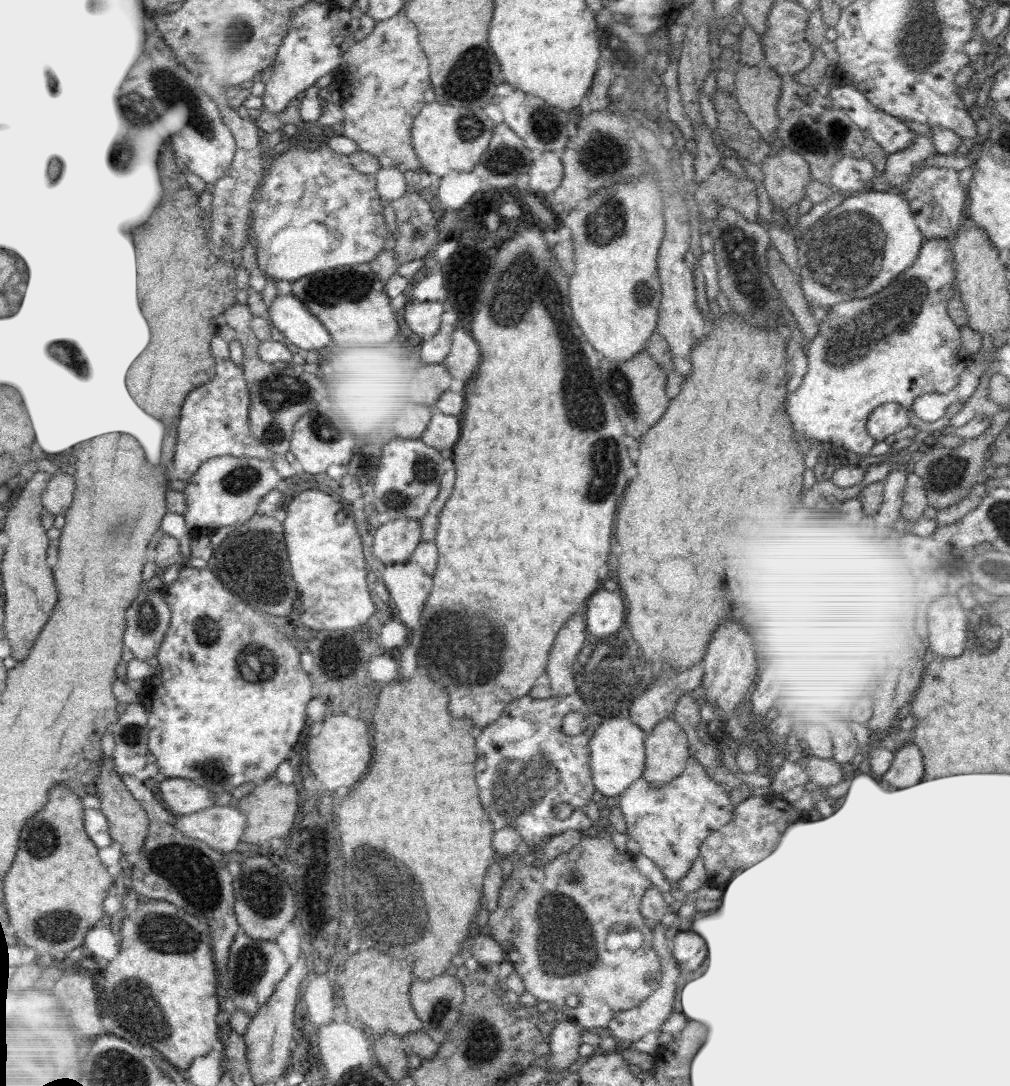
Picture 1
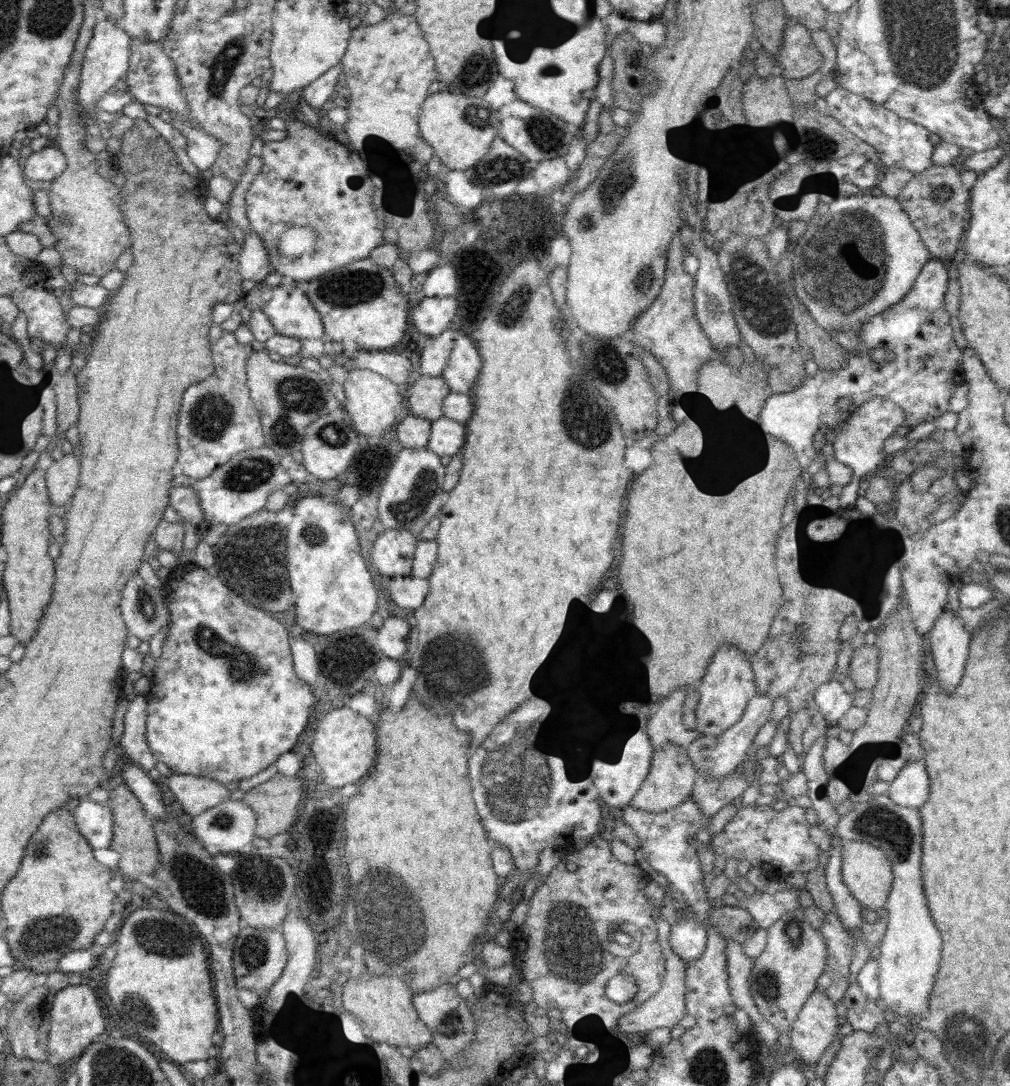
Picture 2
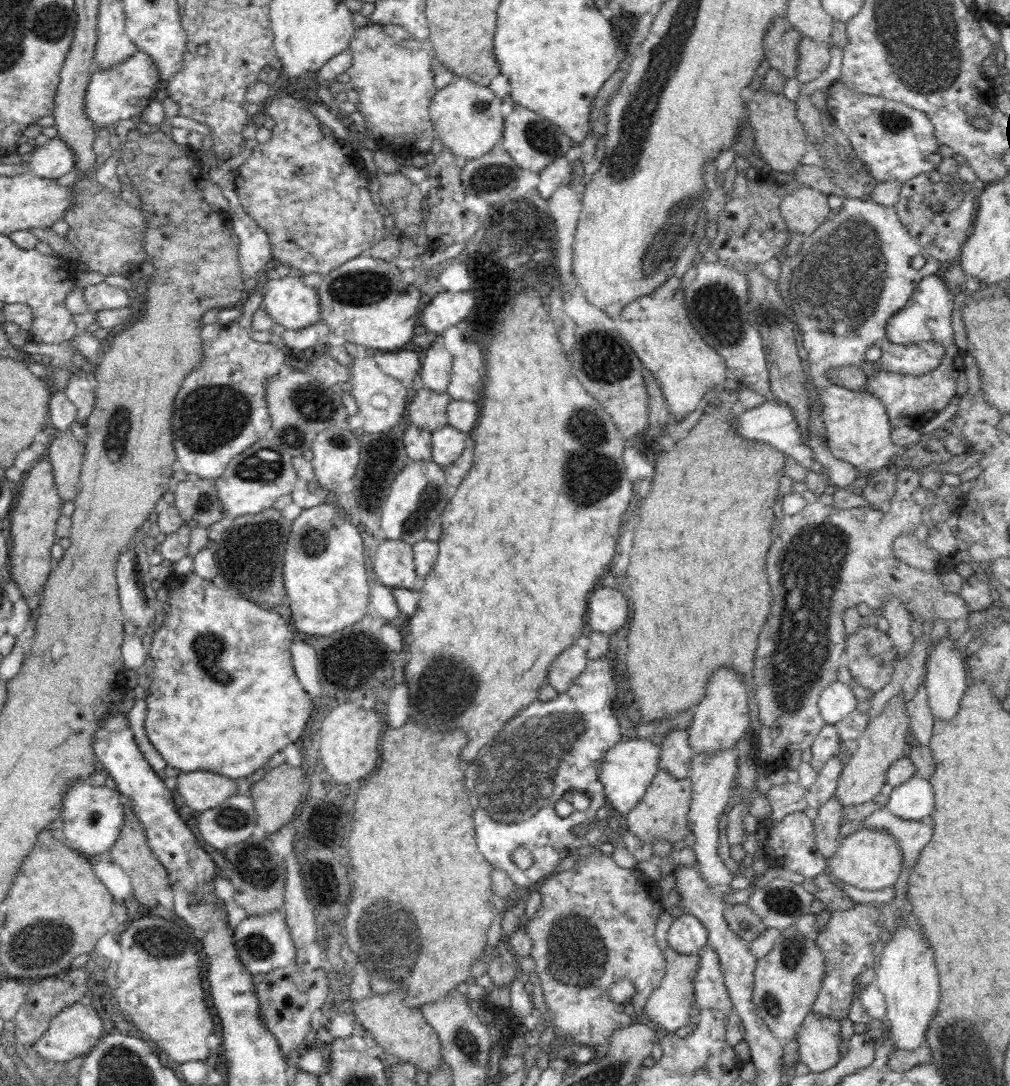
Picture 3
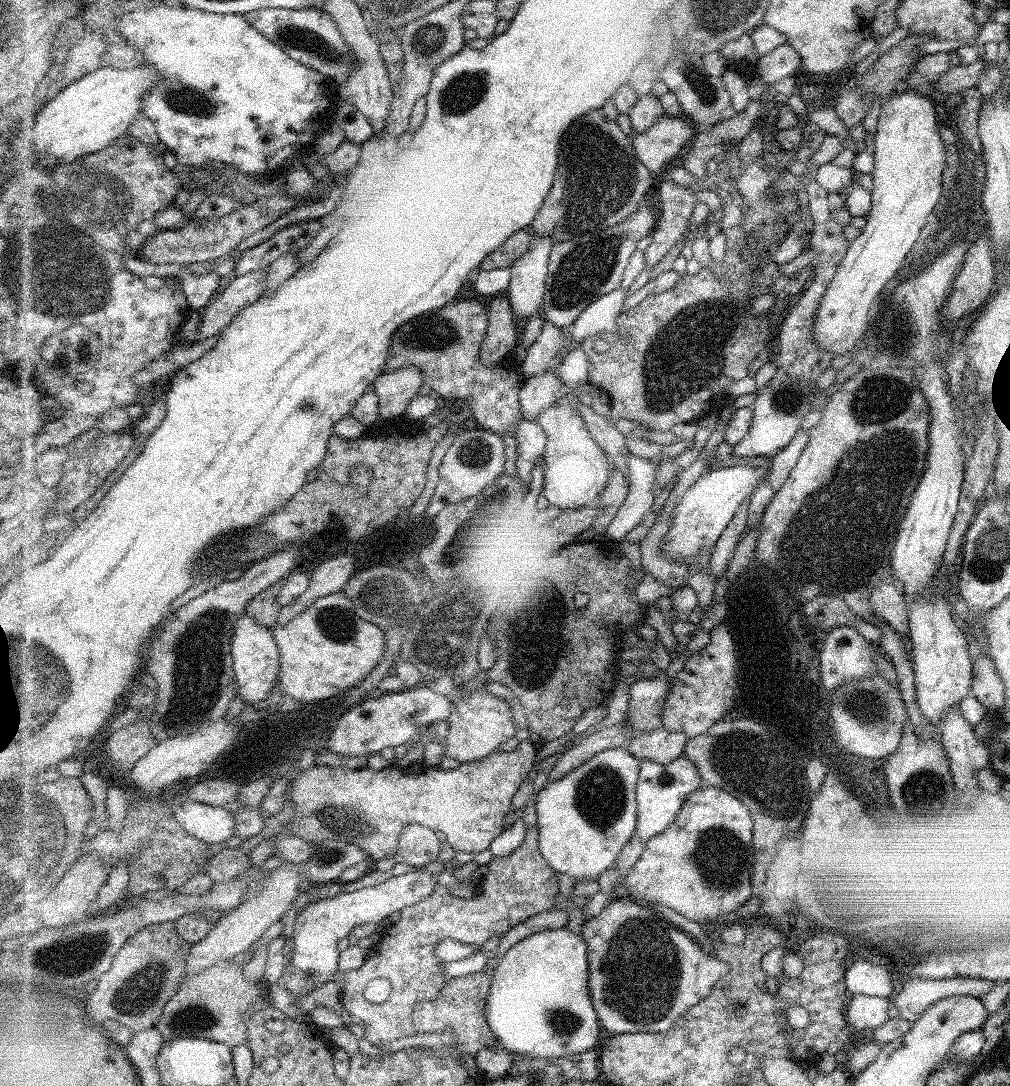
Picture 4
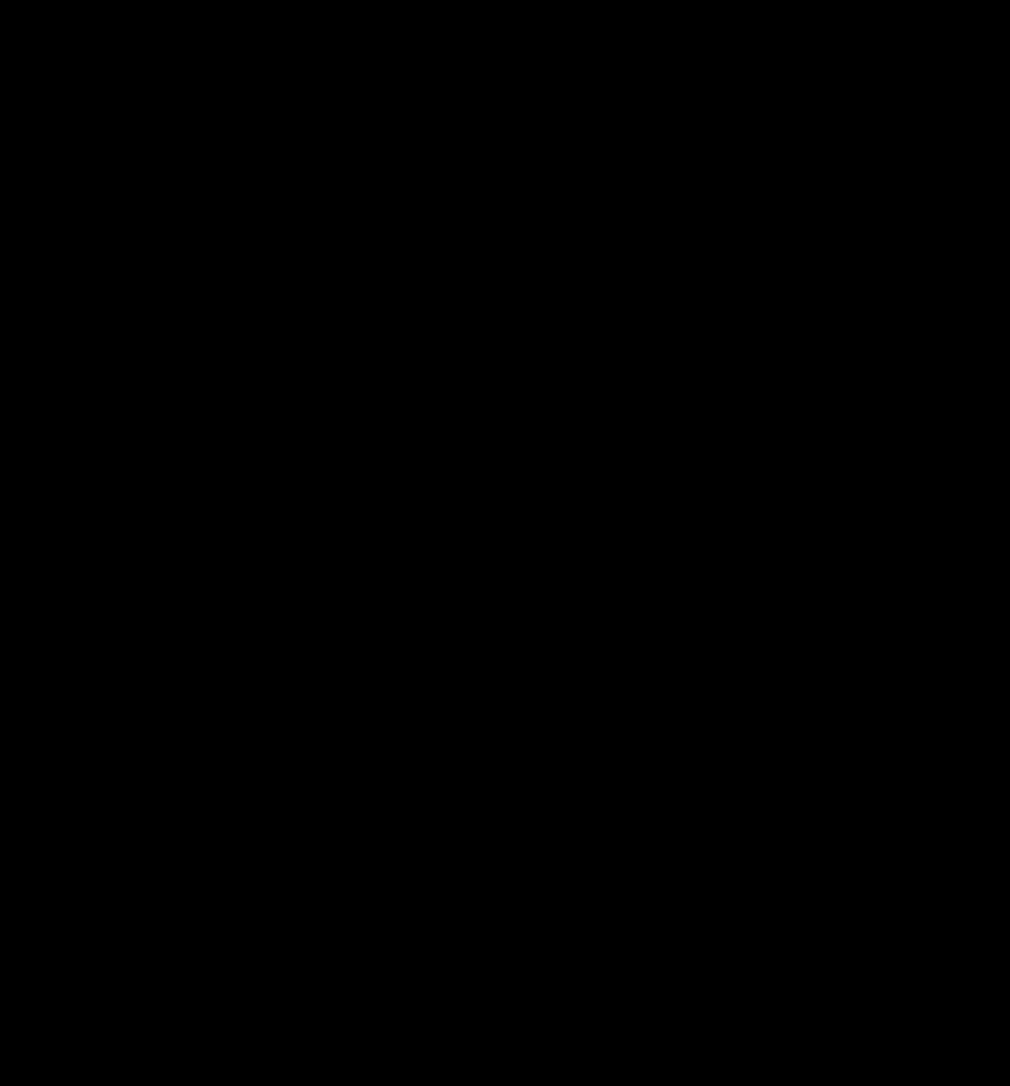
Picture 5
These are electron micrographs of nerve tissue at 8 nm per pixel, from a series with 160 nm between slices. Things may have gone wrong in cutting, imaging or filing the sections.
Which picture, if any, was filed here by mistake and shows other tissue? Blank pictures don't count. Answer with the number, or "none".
4

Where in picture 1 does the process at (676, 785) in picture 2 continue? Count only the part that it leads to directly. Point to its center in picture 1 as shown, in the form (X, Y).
(667, 753)

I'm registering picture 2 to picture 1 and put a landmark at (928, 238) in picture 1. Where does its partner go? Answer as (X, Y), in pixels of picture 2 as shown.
(928, 238)

